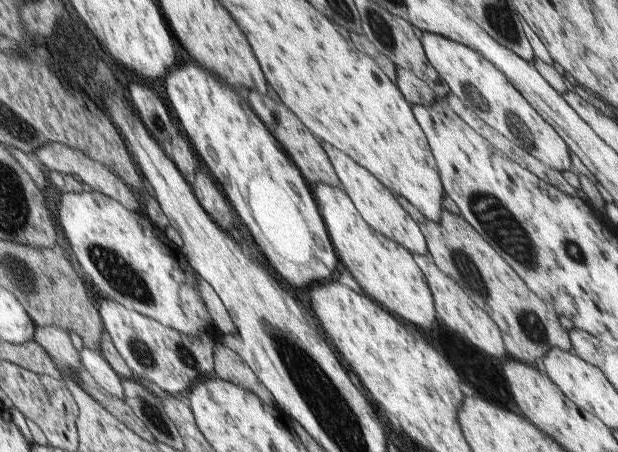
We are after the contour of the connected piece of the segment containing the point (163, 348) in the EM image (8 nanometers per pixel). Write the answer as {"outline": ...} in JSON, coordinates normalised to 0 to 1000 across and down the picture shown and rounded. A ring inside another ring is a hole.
{"outline":[[[167,659],[160,668],[160,699],[167,717],[167,735],[176,739],[189,783],[202,796],[206,814],[215,823],[215,836],[222,845],[244,845],[261,867],[277,876],[299,876],[306,863],[306,850],[319,841],[322,832],[332,832],[345,819],[345,743],[325,743],[325,748],[306,748],[280,726],[270,726],[218,686],[209,686],[176,659]]]}

